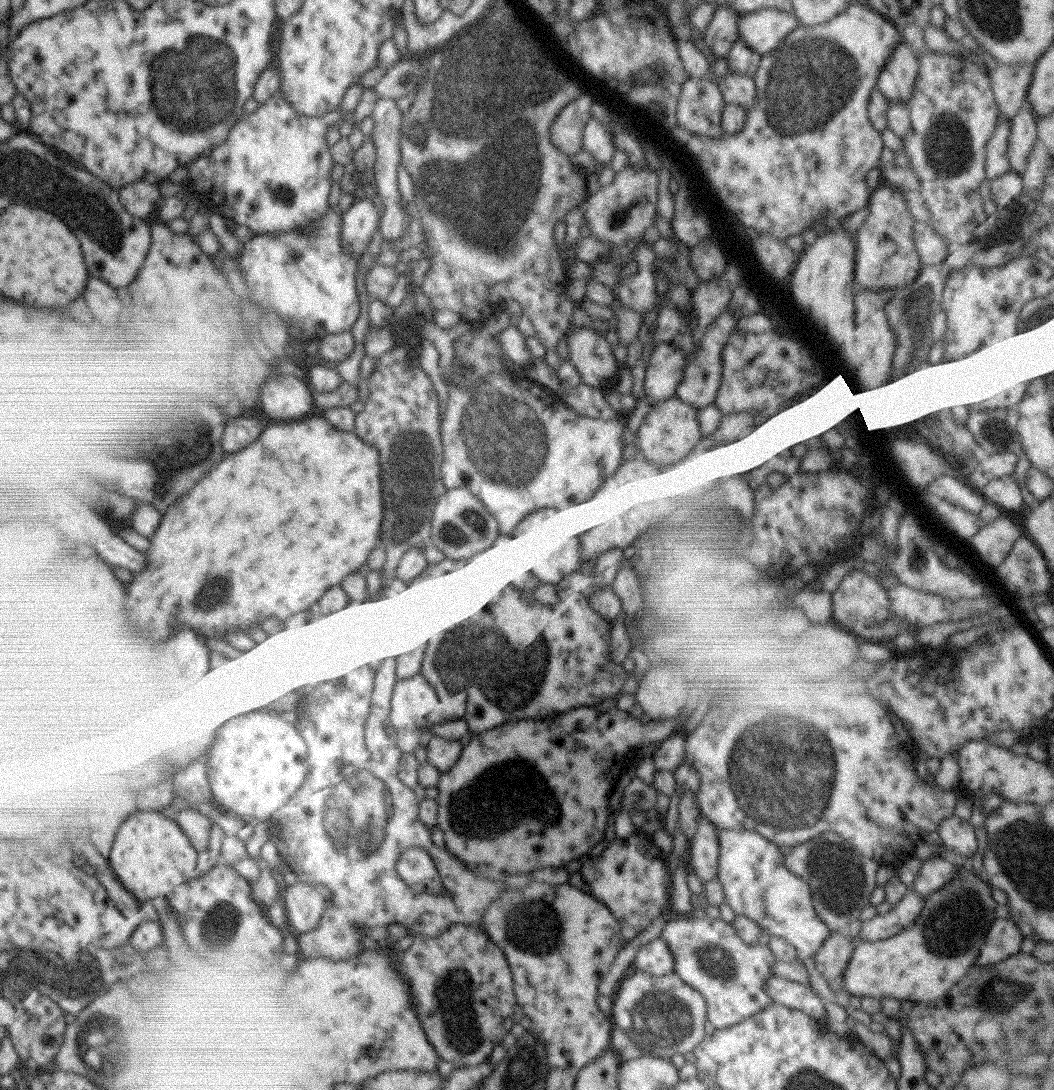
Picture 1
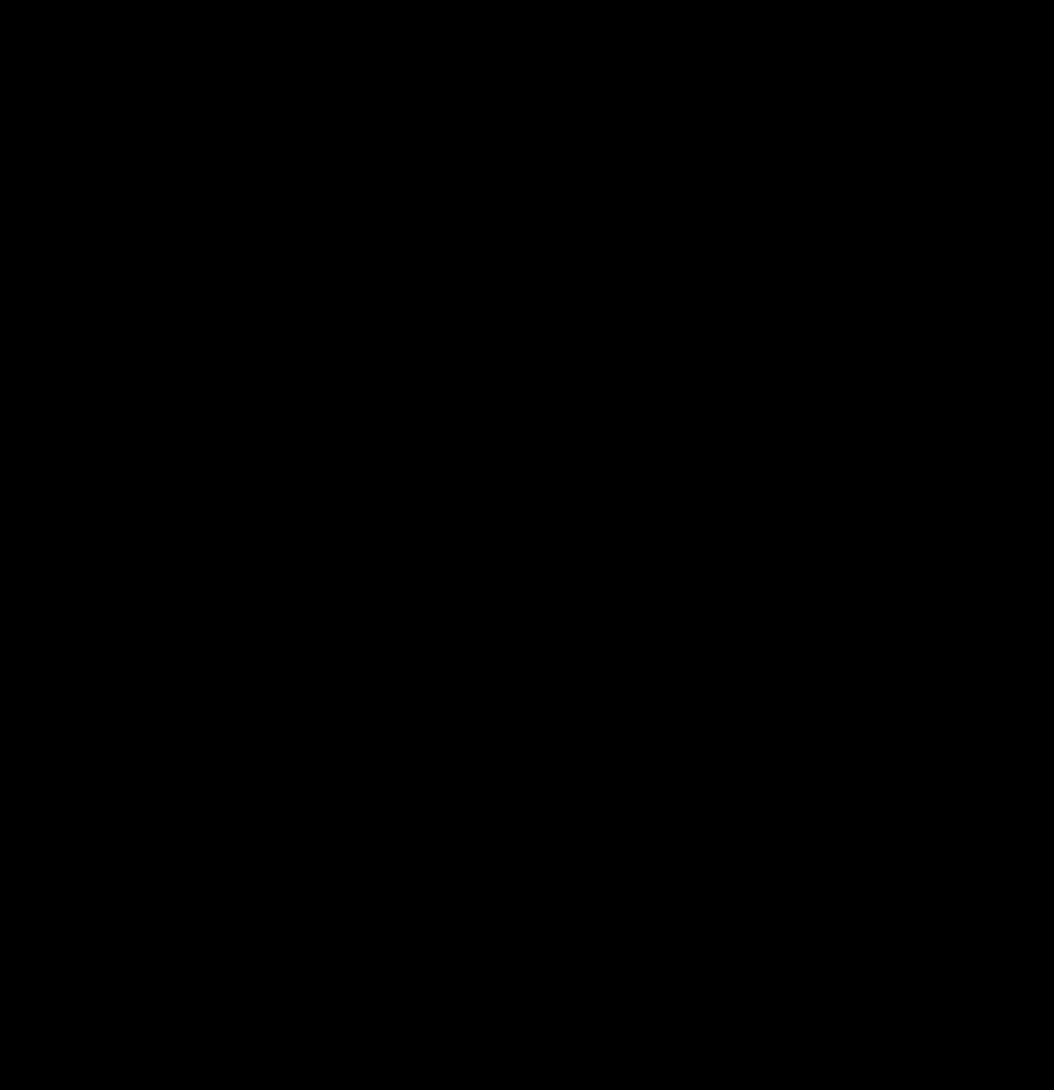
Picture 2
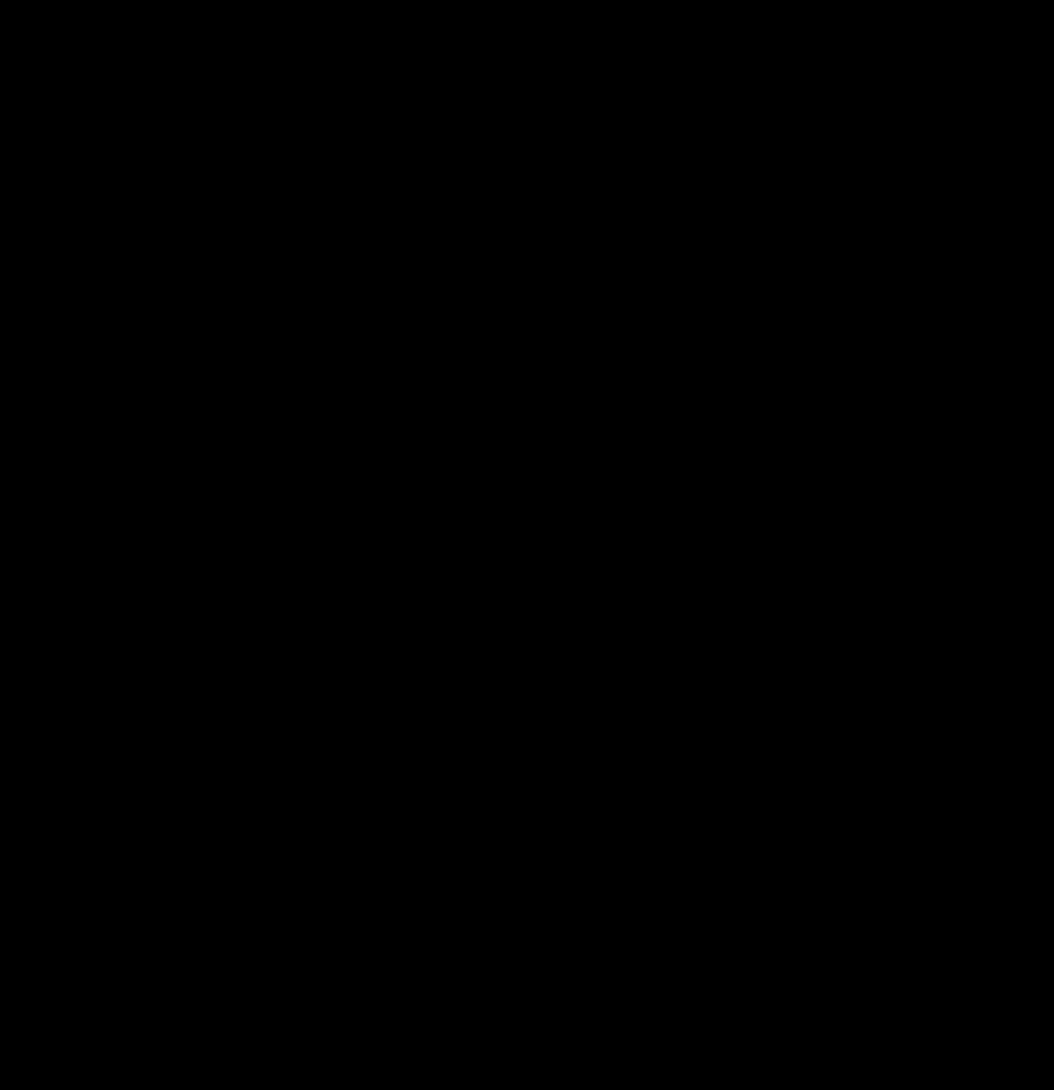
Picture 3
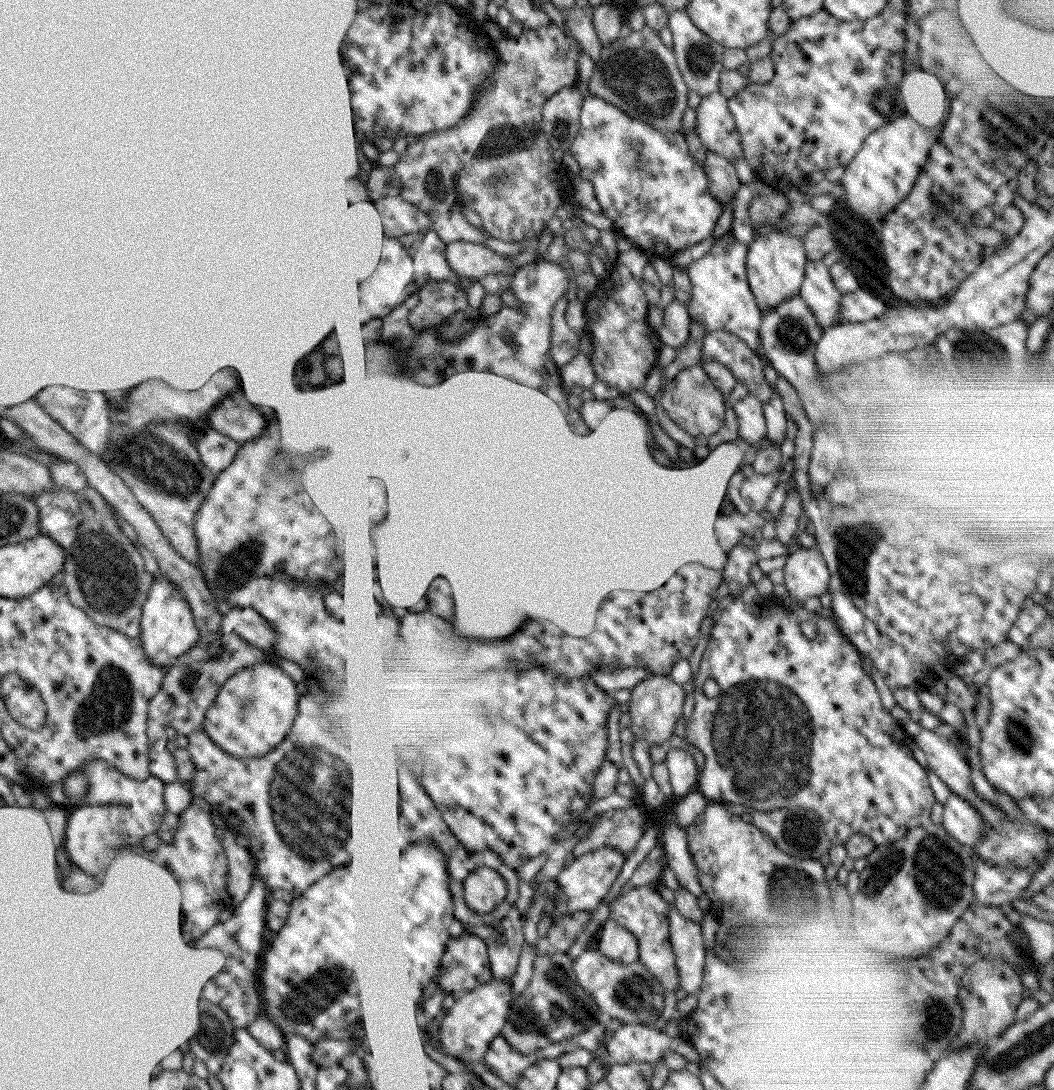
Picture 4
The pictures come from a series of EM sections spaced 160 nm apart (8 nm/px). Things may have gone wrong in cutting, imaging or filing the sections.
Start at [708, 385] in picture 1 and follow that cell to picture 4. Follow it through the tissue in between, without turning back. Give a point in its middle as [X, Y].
[676, 326]

